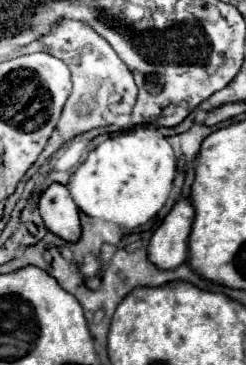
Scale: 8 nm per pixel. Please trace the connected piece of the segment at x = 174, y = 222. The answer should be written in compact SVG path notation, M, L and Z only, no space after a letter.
M179 200L171 212L165 216L161 226L153 232L149 242L149 260L171 270L187 260L187 238L191 234L191 224L195 218L195 208L189 200Z

